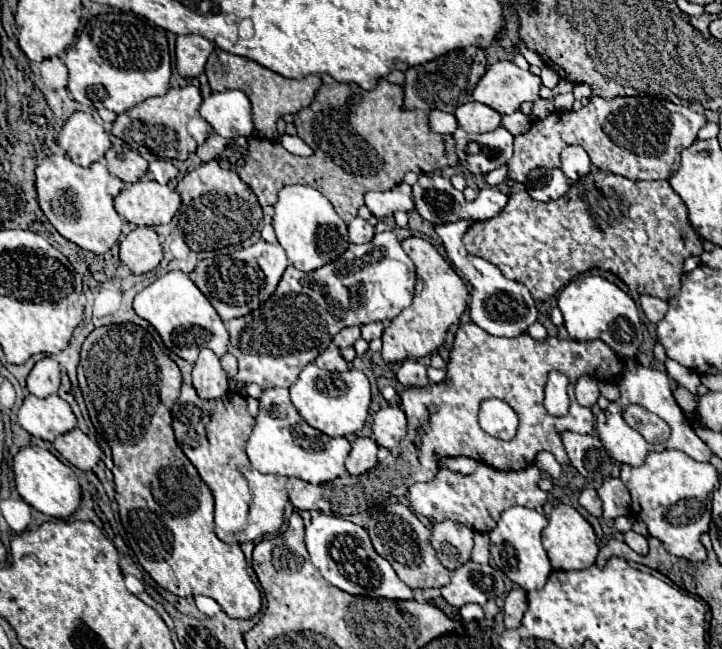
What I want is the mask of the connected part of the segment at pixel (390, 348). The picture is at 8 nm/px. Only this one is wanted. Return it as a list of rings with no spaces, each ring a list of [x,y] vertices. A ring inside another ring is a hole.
[[[408,237],[402,241],[406,255],[416,265],[416,293],[412,305],[406,307],[390,325],[384,329],[382,359],[386,363],[398,363],[404,359],[422,359],[434,353],[446,337],[450,325],[458,325],[462,313],[468,307],[468,289],[446,259],[436,251],[434,245],[420,237]]]

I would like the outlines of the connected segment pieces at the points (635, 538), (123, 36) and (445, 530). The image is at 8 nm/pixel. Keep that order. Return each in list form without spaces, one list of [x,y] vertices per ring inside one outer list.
[[[628,531],[628,533],[624,533],[624,541],[636,553],[640,553],[640,555],[648,553],[648,541],[646,541],[646,537],[642,537],[642,535],[634,533],[634,531]]]
[[[106,13],[88,21],[76,45],[66,51],[64,63],[70,71],[68,89],[86,107],[98,103],[114,113],[124,113],[144,99],[168,91],[170,51],[166,35],[134,13]]]
[[[440,521],[432,527],[432,547],[446,569],[458,569],[470,561],[474,531],[458,521]]]

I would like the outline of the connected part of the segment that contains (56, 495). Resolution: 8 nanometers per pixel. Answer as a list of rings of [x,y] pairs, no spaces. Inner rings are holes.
[[[32,445],[18,451],[18,455],[14,457],[14,475],[16,475],[16,489],[22,495],[22,499],[44,515],[50,515],[54,519],[66,519],[80,505],[82,491],[80,491],[78,477],[74,475],[70,465],[62,463],[48,449],[40,449]]]

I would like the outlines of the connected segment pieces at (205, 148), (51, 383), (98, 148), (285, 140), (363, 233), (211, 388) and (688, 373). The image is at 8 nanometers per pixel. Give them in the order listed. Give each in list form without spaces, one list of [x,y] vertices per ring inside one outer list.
[[[212,133],[204,145],[200,145],[196,149],[196,155],[202,159],[202,161],[212,161],[212,159],[220,159],[220,155],[228,149],[228,141],[216,133]]]
[[[52,357],[40,359],[28,375],[28,391],[44,399],[46,395],[56,393],[60,387],[60,365]]]
[[[80,111],[64,123],[58,143],[80,167],[88,167],[94,161],[104,161],[104,153],[111,147],[110,137],[104,127],[96,123],[90,113]]]
[[[282,135],[280,145],[284,145],[294,155],[310,155],[310,147],[306,147],[306,143],[302,143],[302,139],[298,139],[298,137]]]
[[[354,217],[350,223],[348,223],[348,233],[350,233],[350,243],[370,243],[372,237],[374,237],[374,227],[368,225],[368,221],[360,219],[360,217]]]
[[[200,349],[192,369],[192,381],[202,399],[218,399],[228,391],[228,375],[222,369],[220,359],[210,349]]]
[[[666,359],[666,373],[678,383],[678,385],[682,385],[682,387],[686,387],[694,397],[696,397],[696,401],[700,399],[698,397],[698,385],[700,385],[700,377],[698,377],[698,373],[694,373],[692,369],[688,369],[688,367],[682,367],[680,363],[676,363],[674,359]]]

